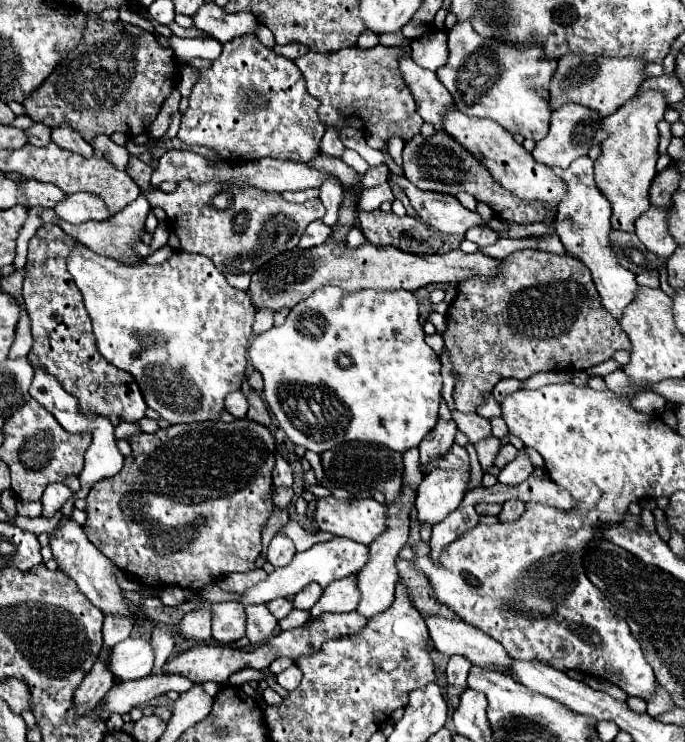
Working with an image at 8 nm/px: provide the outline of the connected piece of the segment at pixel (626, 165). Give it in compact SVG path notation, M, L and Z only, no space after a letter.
M646 91L640 97L630 99L616 113L604 117L602 125L608 131L608 137L600 143L602 153L594 161L596 187L604 193L612 207L612 229L634 233L634 221L640 213L646 213L650 207L648 189L656 177L658 161L658 121L664 119L666 99L660 91Z

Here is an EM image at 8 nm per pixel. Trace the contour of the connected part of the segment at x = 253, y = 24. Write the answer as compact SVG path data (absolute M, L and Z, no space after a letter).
M206 3L200 7L198 15L194 15L194 25L216 41L228 43L234 37L254 35L258 29L258 19L248 11L226 13L216 3Z

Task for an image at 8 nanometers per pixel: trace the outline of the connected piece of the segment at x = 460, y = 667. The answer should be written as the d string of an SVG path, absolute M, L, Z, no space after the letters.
M452 655L448 659L448 669L446 669L446 677L448 677L448 695L450 695L450 703L454 707L458 707L458 697L460 693L466 689L466 677L470 671L472 663L466 657L460 655Z

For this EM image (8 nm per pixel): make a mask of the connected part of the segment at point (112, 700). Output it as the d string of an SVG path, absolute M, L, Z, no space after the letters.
M148 675L136 681L116 683L100 701L104 705L104 719L108 721L110 715L114 713L118 715L130 713L132 707L140 707L162 693L168 693L168 691L184 693L190 687L192 687L192 681L188 681L188 677L182 677L182 675Z

